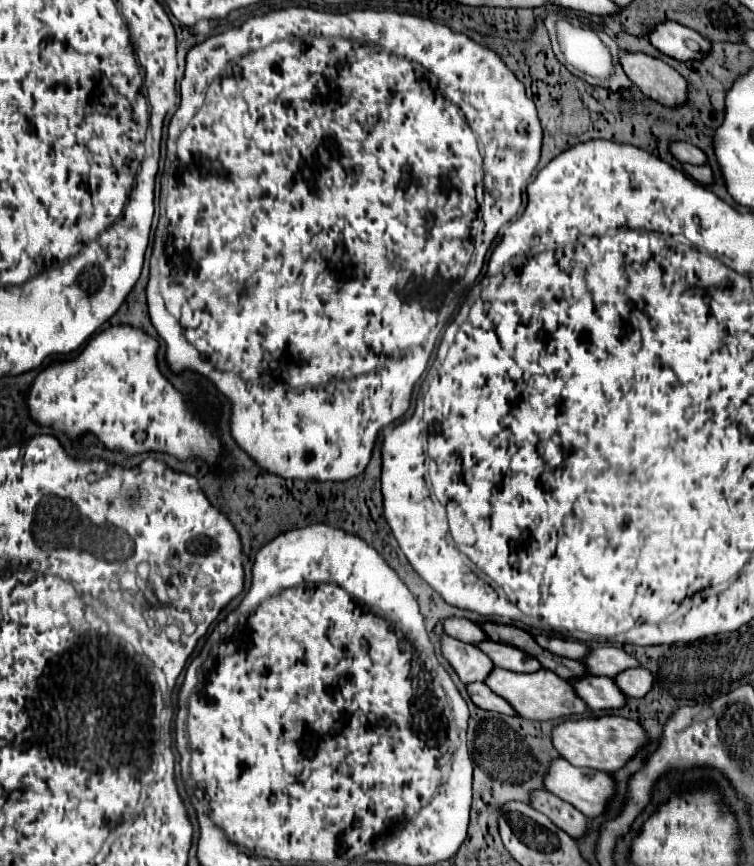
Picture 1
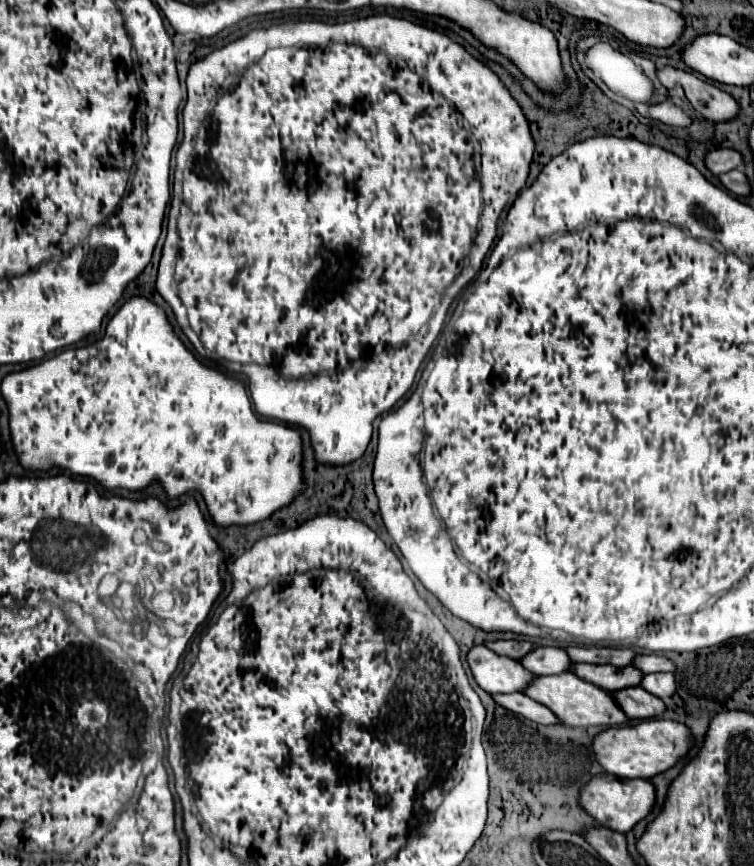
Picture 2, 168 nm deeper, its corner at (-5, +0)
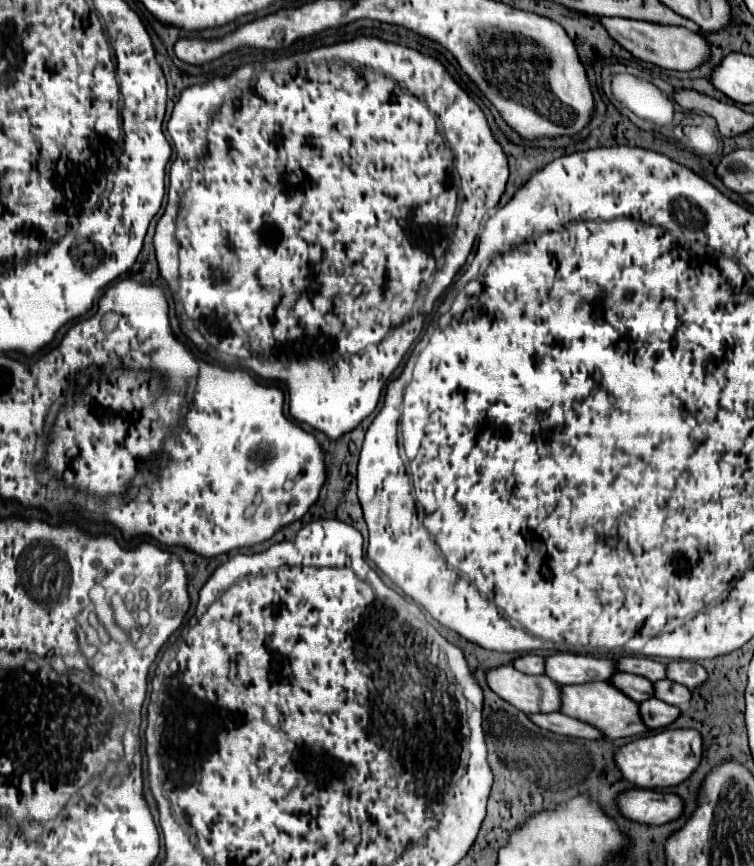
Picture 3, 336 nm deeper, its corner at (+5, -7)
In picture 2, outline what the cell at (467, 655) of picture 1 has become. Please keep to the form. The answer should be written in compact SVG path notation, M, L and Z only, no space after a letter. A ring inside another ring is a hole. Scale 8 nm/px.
M474 646L474 650L466 654L466 662L478 686L490 694L520 692L534 678L534 674L522 668L520 662L500 656L486 646Z

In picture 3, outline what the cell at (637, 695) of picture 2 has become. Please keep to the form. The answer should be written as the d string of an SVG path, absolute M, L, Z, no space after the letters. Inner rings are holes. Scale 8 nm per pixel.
M654 697L650 701L640 703L640 715L650 729L662 729L680 717L680 709Z

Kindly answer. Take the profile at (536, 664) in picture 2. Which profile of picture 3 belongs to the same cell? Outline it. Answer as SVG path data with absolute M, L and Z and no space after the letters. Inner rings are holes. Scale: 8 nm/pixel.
M556 653L546 659L546 675L562 685L610 681L618 673L614 659L596 659L586 655Z

